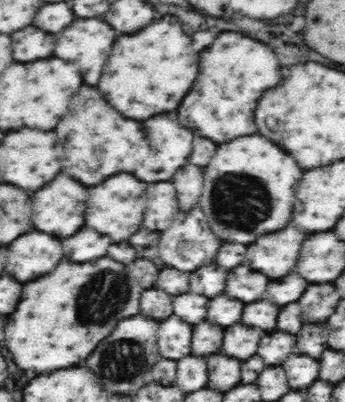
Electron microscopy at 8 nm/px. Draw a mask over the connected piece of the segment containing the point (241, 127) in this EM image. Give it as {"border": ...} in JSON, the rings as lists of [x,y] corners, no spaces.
{"border":[[[223,32],[215,42],[201,52],[199,76],[185,100],[179,106],[181,126],[193,130],[197,136],[213,138],[213,142],[223,144],[233,136],[249,136],[257,132],[253,122],[255,106],[267,88],[275,88],[281,82],[279,62],[275,52],[247,36],[237,32]]]}

